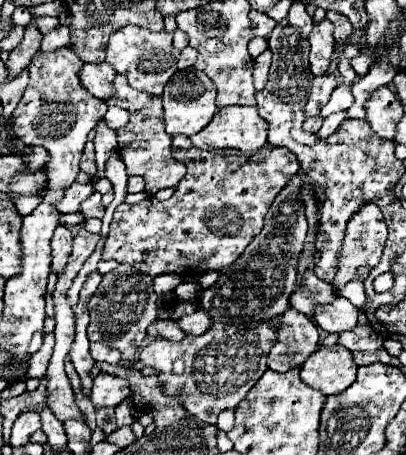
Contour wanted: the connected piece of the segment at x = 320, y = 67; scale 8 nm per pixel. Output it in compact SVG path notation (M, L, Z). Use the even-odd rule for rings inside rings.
M327 18L313 26L313 30L309 34L309 44L311 44L311 54L309 54L311 72L315 76L327 74L329 62L331 62L331 56L333 56L333 48L335 48L333 26Z

